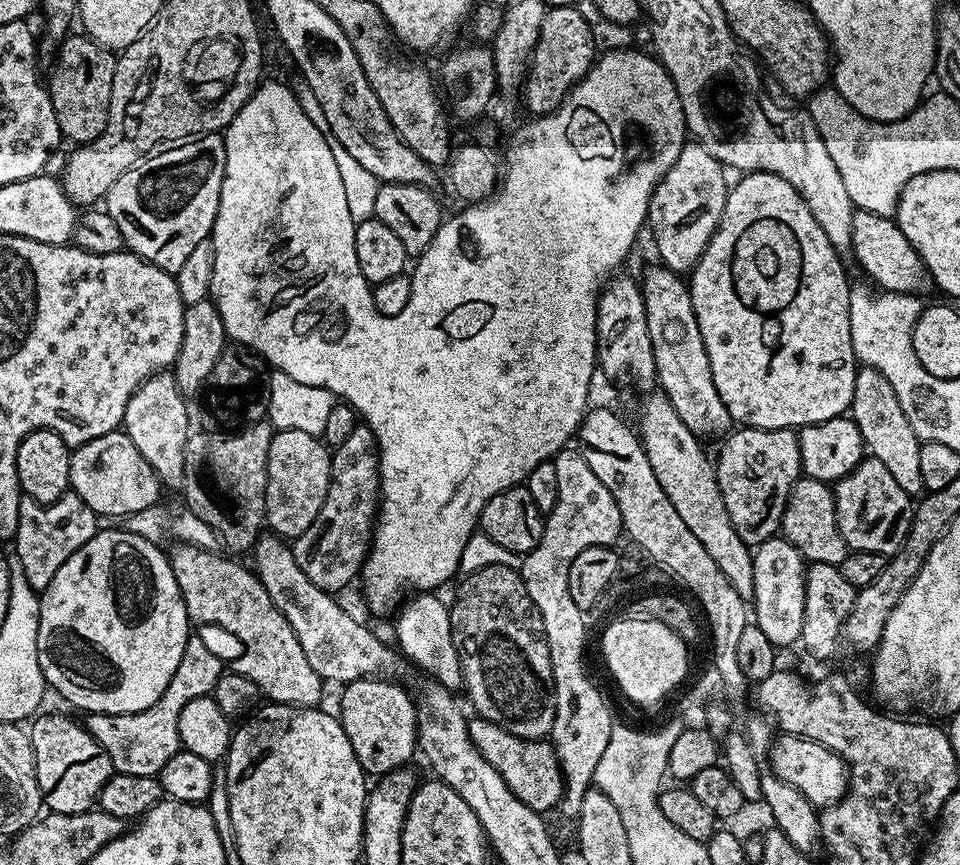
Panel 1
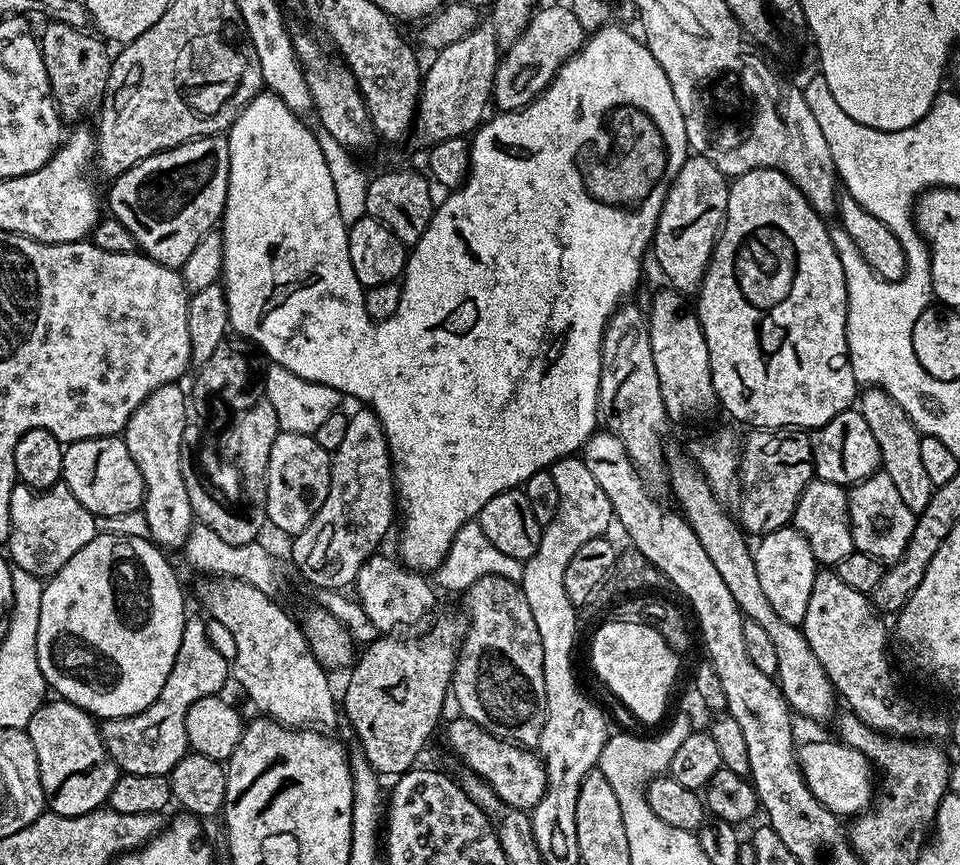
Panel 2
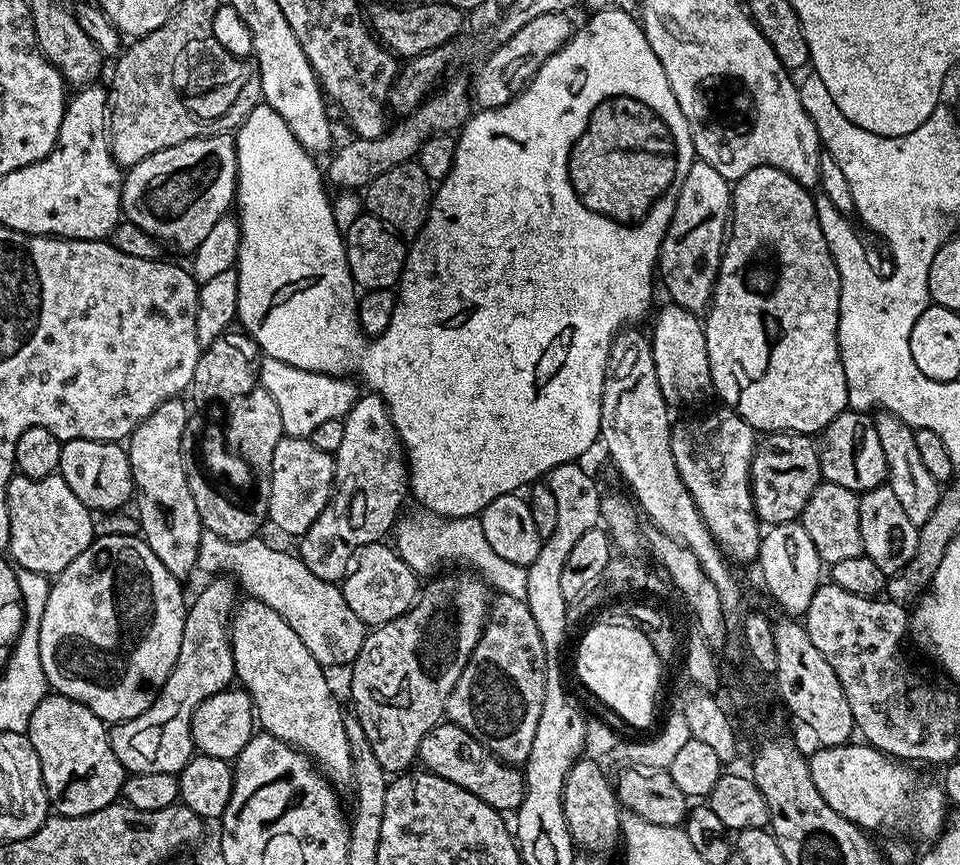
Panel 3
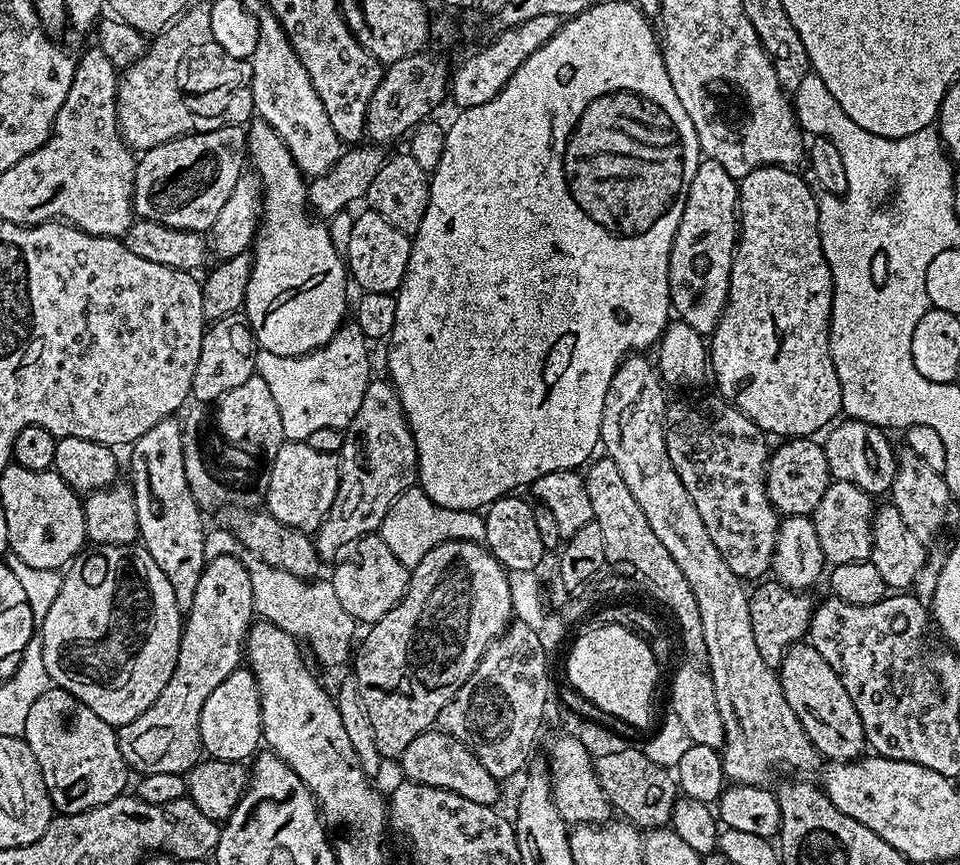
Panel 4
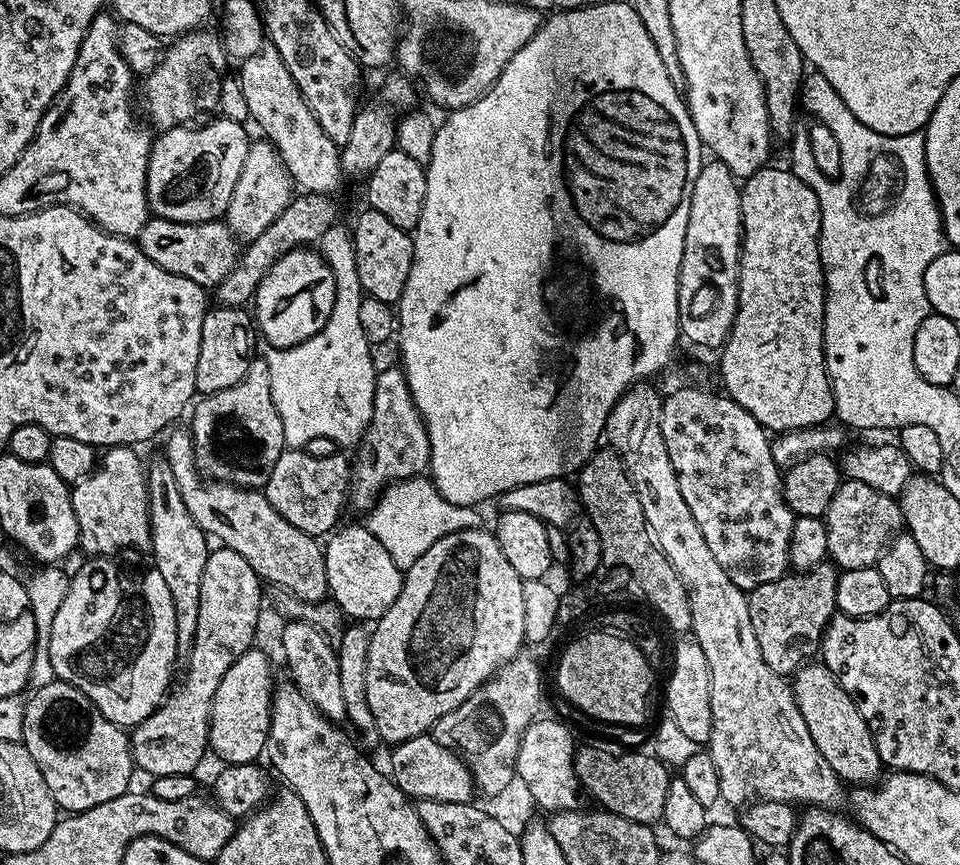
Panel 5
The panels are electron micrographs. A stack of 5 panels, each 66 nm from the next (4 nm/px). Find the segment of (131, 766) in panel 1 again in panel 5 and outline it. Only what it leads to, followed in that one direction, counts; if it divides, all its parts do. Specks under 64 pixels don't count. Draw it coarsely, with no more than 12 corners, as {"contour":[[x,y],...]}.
{"contour":[[223,546],[202,570],[188,677],[130,732],[155,778],[209,751],[214,690],[253,647],[260,575]]}

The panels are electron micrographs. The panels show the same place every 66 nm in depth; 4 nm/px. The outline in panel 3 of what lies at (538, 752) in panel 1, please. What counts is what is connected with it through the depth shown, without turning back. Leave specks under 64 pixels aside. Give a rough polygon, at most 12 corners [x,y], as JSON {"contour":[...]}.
{"contour":[[435,724],[418,760],[502,814],[523,771],[457,724]]}

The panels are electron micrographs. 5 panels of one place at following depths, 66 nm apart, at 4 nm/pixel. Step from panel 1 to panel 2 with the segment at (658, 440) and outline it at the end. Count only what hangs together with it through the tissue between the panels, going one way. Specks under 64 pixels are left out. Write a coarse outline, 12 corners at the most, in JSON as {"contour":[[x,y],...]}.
{"contour":[[666,452],[675,507],[734,602],[778,654],[797,717],[831,721],[838,697],[797,625],[774,614],[753,549],[692,457]]}

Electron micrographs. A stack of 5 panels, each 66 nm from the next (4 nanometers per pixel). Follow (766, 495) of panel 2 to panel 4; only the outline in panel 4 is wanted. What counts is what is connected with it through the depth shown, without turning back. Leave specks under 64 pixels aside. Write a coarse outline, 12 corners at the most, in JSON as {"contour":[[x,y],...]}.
{"contour":[[788,438],[766,460],[781,517],[811,516],[833,481],[823,443]]}

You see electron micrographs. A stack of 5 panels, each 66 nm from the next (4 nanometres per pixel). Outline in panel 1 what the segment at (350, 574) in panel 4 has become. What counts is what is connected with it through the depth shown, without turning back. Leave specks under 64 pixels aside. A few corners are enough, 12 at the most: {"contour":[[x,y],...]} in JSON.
{"contour":[[436,594],[395,613],[397,645],[444,687],[464,675],[452,613]]}

